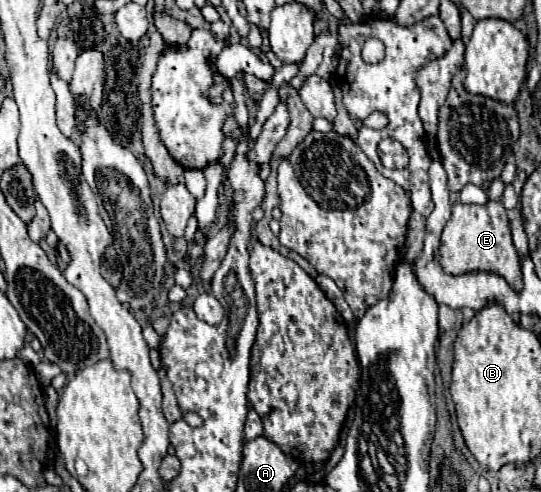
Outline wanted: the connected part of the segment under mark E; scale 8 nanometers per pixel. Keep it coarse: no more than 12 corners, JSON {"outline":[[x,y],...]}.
{"outline":[[500,201],[456,203],[444,227],[448,275],[496,273],[520,293],[520,255]]}

